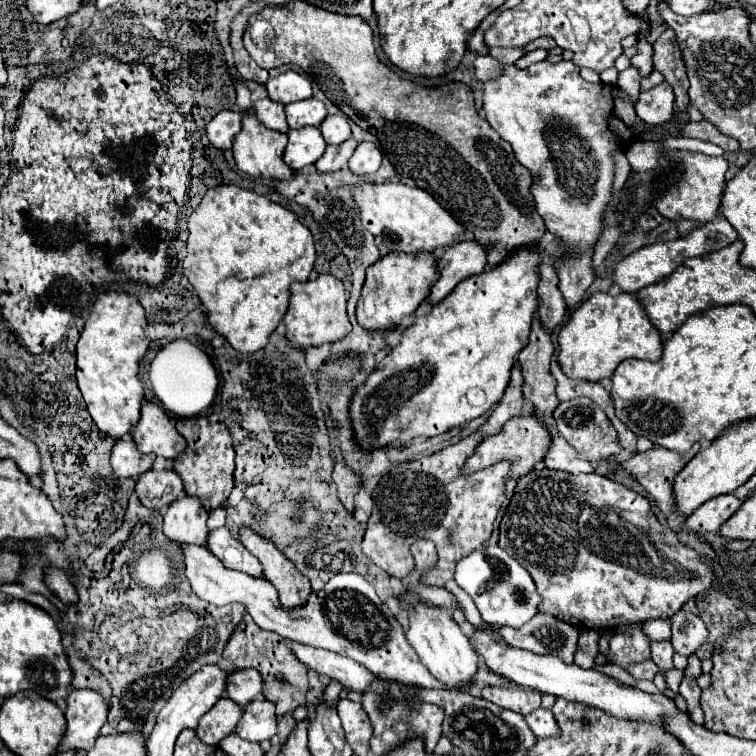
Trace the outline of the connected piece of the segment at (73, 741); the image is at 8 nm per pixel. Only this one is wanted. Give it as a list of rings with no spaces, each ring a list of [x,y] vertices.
[[[73,689],[71,697],[67,699],[67,731],[63,737],[63,745],[59,751],[67,751],[67,749],[91,749],[95,747],[95,741],[99,737],[101,727],[107,723],[107,715],[109,715],[109,703],[103,697],[103,693],[95,691],[95,689]]]

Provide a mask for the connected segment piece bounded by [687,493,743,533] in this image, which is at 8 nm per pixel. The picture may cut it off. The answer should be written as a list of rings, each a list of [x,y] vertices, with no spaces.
[[[733,493],[727,495],[717,495],[711,501],[705,501],[691,513],[687,519],[687,527],[695,533],[713,533],[719,531],[721,525],[741,507],[741,499],[735,497]]]

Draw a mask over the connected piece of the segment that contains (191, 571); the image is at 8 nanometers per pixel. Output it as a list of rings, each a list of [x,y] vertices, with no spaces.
[[[183,543],[179,547],[185,555],[185,575],[193,591],[203,601],[215,605],[243,603],[261,629],[275,631],[281,637],[301,645],[327,649],[337,655],[351,657],[383,679],[431,689],[443,687],[443,683],[439,683],[439,679],[433,677],[419,661],[413,647],[405,641],[401,623],[393,615],[387,615],[387,605],[379,599],[375,587],[365,577],[339,571],[327,581],[327,585],[319,593],[311,593],[307,605],[295,611],[283,611],[277,599],[277,591],[267,579],[257,579],[223,567],[223,563],[219,563],[205,545]]]

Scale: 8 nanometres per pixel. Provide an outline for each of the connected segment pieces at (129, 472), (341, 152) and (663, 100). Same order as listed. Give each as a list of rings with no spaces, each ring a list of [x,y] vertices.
[[[119,439],[111,449],[111,467],[117,477],[139,477],[141,473],[149,471],[153,465],[155,455],[139,453],[135,441]]]
[[[353,137],[339,145],[327,145],[323,157],[315,163],[317,171],[331,173],[331,171],[339,171],[339,169],[347,167],[347,161],[349,161],[351,153],[355,151],[355,147],[357,147],[357,141]]]
[[[665,81],[649,91],[641,91],[635,103],[637,115],[649,125],[661,125],[673,117],[675,95]]]

